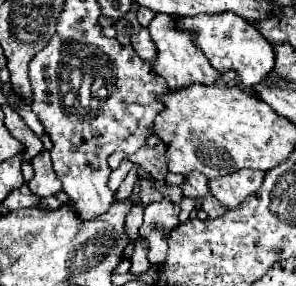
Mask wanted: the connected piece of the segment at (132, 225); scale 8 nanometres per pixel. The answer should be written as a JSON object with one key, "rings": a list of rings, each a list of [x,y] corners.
{"rings":[[[136,181],[133,191],[129,197],[133,202],[133,208],[129,211],[125,220],[125,232],[130,242],[138,238],[138,230],[143,223],[144,208],[140,202],[140,183]]]}

